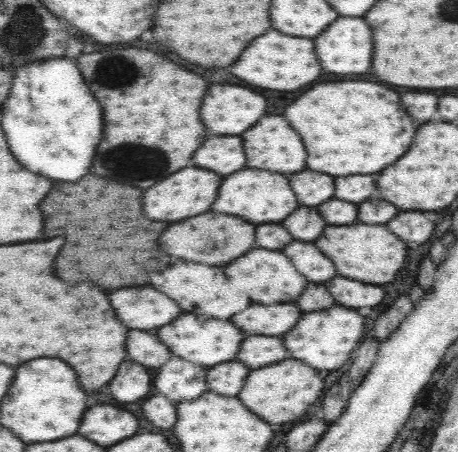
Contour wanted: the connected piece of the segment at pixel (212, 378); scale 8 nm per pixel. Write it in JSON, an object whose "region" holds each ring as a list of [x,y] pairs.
{"region":[[[237,361],[219,363],[208,369],[205,385],[209,387],[209,391],[217,395],[227,395],[227,397],[235,397],[239,393],[243,379],[247,375],[247,367],[243,367]]]}

